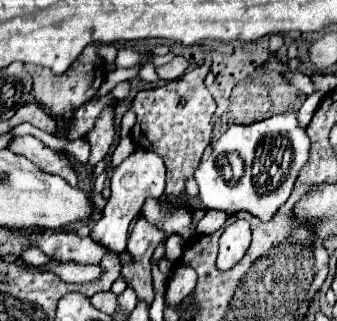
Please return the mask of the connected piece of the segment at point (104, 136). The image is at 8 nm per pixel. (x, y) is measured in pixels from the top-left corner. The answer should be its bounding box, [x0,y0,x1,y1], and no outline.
[86,107,114,166]

